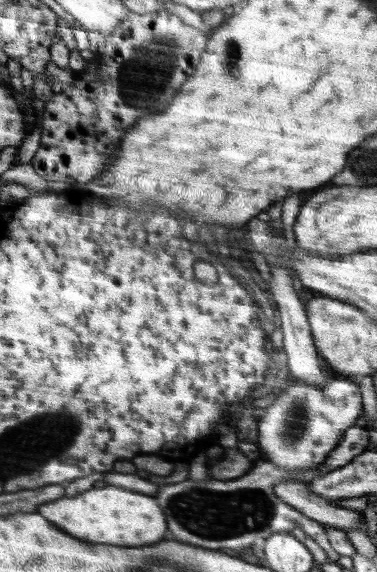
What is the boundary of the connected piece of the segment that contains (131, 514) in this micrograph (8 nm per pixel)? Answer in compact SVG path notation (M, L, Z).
M108 485L104 489L92 489L74 499L66 497L48 503L40 507L40 513L44 513L44 517L52 517L52 521L64 525L68 533L84 541L106 543L106 545L124 545L124 543L128 547L150 545L166 539L168 533L168 515L156 497L116 485Z

